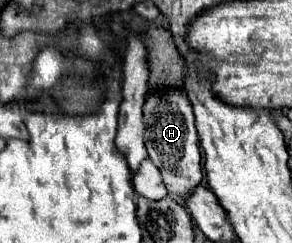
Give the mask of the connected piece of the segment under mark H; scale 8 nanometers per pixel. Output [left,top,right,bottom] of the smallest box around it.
[143,89,201,207]

